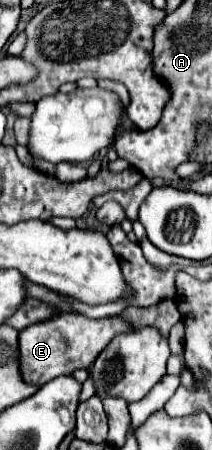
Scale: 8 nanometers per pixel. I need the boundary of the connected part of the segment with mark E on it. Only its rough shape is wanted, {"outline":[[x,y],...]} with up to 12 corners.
{"outline":[[59,314],[21,330],[23,382],[89,368],[121,318]]}

